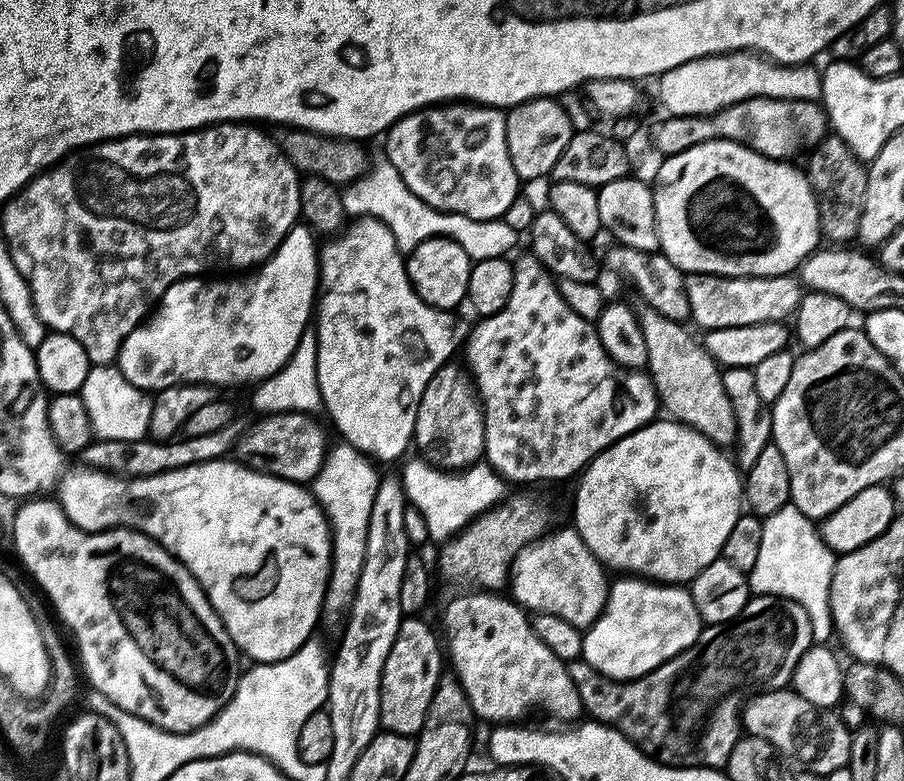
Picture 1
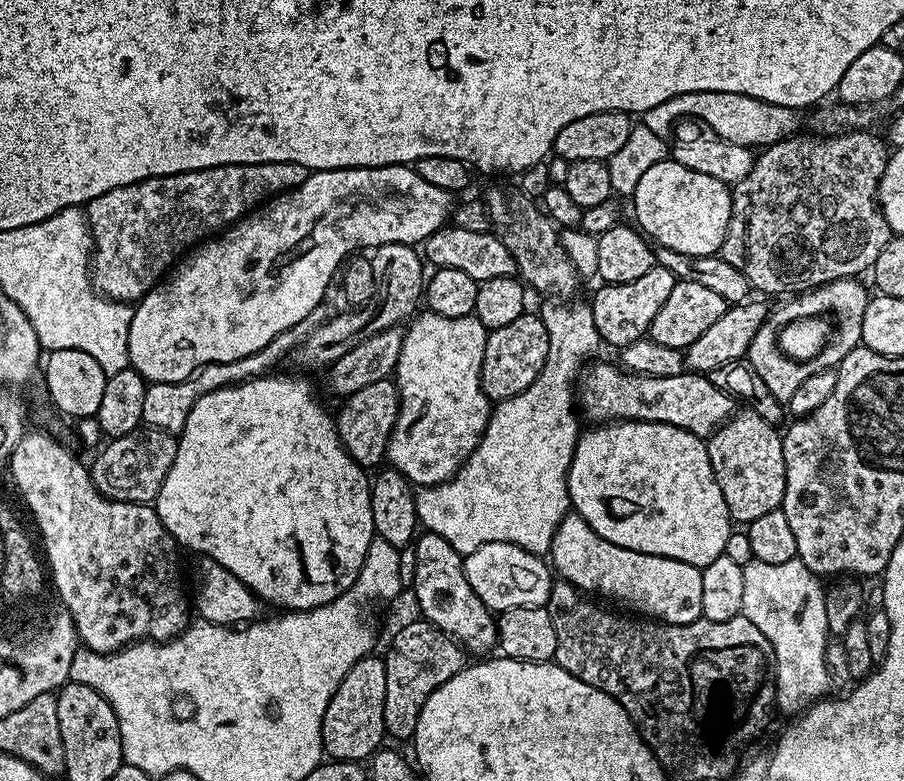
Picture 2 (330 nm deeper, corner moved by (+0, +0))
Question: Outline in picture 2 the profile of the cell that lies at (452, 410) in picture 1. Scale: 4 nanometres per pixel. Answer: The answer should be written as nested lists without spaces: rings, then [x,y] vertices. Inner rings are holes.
[[[525,314],[514,318],[510,326],[491,329],[486,338],[486,352],[482,354],[480,371],[482,390],[487,394],[489,401],[499,402],[514,398],[514,394],[522,394],[522,390],[526,390],[526,386],[530,386],[530,382],[538,378],[549,350],[550,338],[539,315]]]

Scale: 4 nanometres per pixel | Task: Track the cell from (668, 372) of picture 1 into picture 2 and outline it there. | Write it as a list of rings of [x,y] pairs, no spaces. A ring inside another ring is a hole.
[[[733,411],[731,418],[706,440],[718,490],[722,490],[722,498],[726,498],[729,516],[740,526],[746,526],[754,522],[754,518],[762,518],[762,514],[770,514],[770,510],[781,507],[786,494],[783,435],[777,425],[766,422],[766,418],[757,412],[744,411]]]

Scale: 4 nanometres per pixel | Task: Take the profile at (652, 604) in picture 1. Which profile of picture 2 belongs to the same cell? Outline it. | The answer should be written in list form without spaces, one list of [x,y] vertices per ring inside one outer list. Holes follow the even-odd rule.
[[[575,514],[562,518],[552,539],[550,564],[559,579],[580,589],[581,593],[592,594],[592,591],[597,588],[602,595],[609,596],[610,599],[617,600],[628,608],[633,608],[628,610],[644,618],[651,618],[665,624],[689,624],[704,615],[701,569],[695,568],[693,564],[678,562],[665,556],[642,554],[638,550],[626,550],[626,546],[614,546],[614,542],[606,542],[602,534],[595,532],[581,516]]]

